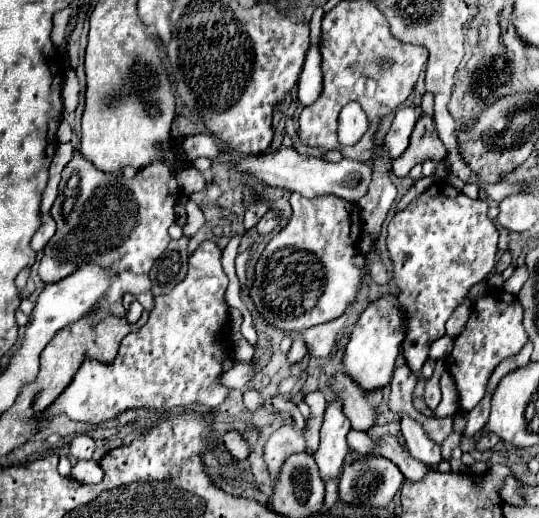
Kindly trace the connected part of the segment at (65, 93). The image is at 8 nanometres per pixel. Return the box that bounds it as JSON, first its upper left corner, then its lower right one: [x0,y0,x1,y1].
[62,70,80,112]

